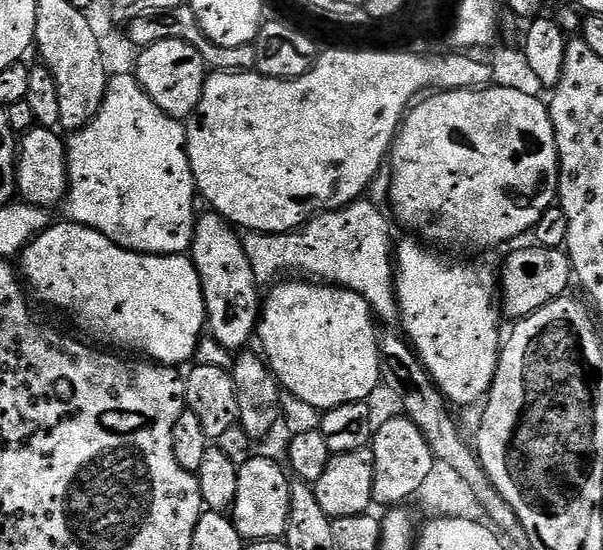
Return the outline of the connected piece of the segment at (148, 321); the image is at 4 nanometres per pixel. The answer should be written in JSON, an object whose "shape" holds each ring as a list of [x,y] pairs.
{"shape":[[[61,220],[57,226],[41,229],[40,233],[24,247],[18,258],[18,270],[22,275],[23,281],[26,283],[27,289],[33,295],[37,294],[42,301],[48,306],[53,306],[56,310],[65,310],[70,317],[76,318],[76,322],[93,338],[91,341],[105,342],[105,347],[116,348],[112,346],[121,346],[124,350],[140,349],[145,359],[151,360],[156,364],[165,366],[179,367],[180,362],[191,363],[194,359],[196,349],[202,339],[202,335],[206,330],[206,315],[204,312],[204,297],[202,296],[202,284],[200,277],[196,271],[196,266],[192,263],[188,254],[139,254],[133,250],[122,248],[118,244],[114,244],[114,240],[110,240],[106,236],[102,236],[102,232],[98,232],[94,228],[86,228],[77,222]]]}

